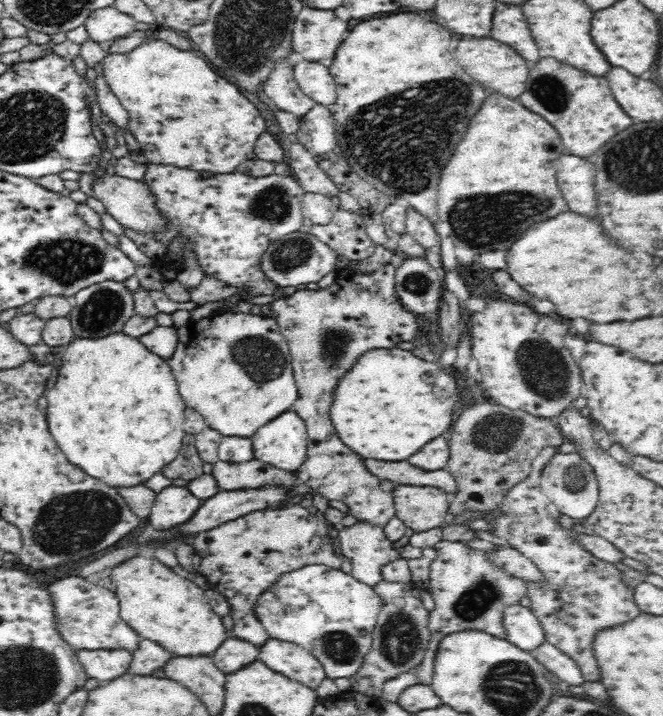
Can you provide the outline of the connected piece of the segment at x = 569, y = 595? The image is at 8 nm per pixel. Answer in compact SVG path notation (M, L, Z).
M546 446L533 458L528 465L529 475L524 482L510 490L500 508L492 510L504 510L506 518L502 518L499 524L491 524L493 530L490 532L505 539L550 579L548 584L527 584L530 591L528 596L532 600L531 608L544 624L547 642L572 657L580 665L580 670L588 682L598 682L602 680L602 668L596 658L594 640L602 630L624 626L640 612L634 604L632 590L622 588L622 584L618 582L618 570L612 566L612 586L608 586L610 566L570 542L570 529L564 529L557 522L562 514L542 490L542 472L556 454L559 454L558 447Z

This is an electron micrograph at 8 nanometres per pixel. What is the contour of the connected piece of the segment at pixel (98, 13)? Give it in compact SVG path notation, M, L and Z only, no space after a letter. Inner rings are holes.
M115 7L94 10L85 20L84 28L88 32L88 40L99 44L114 38L126 36L130 31L136 31L135 20L122 14Z

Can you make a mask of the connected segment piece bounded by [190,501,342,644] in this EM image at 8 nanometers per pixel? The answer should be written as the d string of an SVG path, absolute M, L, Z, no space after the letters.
M291 501L251 510L193 538L190 543L200 556L198 572L211 589L225 596L227 612L234 620L230 636L252 644L268 642L270 635L256 616L258 598L278 582L279 576L302 566L319 564L340 568L341 557L332 548L334 530L320 515L311 514L304 503Z

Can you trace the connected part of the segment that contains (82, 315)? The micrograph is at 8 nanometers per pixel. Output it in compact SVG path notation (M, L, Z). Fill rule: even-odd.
M104 282L77 292L68 317L76 339L96 340L120 333L124 324L134 315L132 295L123 283Z

